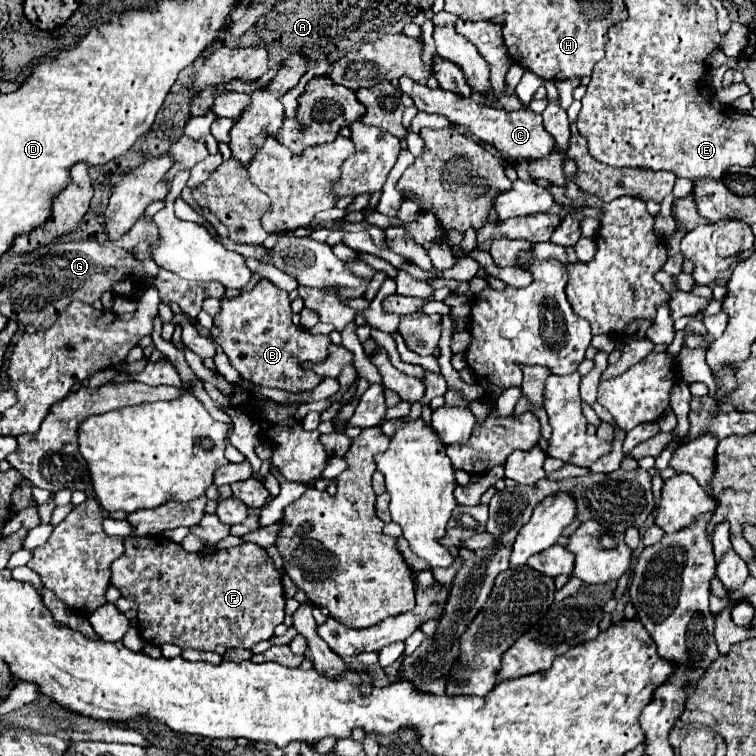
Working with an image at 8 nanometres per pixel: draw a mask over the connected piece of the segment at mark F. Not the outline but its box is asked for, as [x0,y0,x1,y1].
[111,535,285,655]

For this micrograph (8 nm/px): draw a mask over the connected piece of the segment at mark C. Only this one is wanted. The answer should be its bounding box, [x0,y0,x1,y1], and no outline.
[399,77,555,159]

